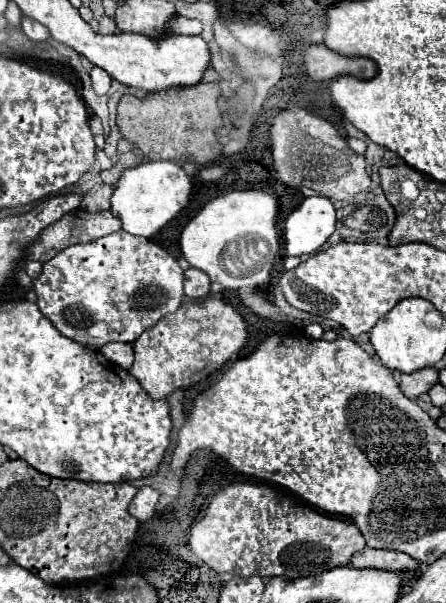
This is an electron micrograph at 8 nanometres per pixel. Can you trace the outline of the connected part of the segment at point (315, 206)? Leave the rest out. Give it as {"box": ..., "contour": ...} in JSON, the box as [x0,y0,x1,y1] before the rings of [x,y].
{"box":[285,196,335,256],"contour":[[[311,196],[285,220],[285,250],[289,256],[313,254],[335,232],[335,206],[327,196]]]}

